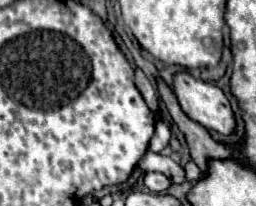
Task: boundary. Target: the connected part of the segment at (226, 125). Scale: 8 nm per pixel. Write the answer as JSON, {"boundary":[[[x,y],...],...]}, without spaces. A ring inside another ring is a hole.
{"boundary":[[[182,70],[174,74],[172,90],[186,116],[196,120],[204,128],[216,130],[220,134],[230,134],[234,130],[236,122],[230,102],[224,92],[212,82],[204,82]]]}

